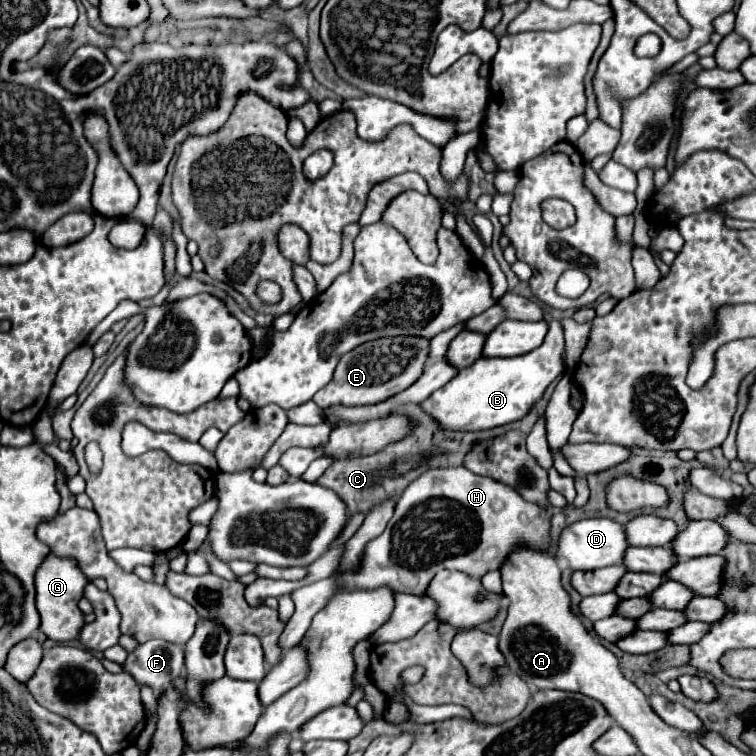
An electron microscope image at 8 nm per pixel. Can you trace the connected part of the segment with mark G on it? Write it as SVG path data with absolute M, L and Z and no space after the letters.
M50 553L36 571L36 607L40 613L40 631L46 633L52 641L74 641L84 625L82 613L78 609L78 601L84 595L88 579L82 575L76 559L60 559L58 555Z

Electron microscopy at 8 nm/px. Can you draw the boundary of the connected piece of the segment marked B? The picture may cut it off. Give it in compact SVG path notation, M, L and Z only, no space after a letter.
M558 321L548 323L548 335L544 343L520 357L508 359L476 359L470 367L458 371L444 387L434 391L422 409L428 413L442 429L448 431L480 431L500 425L508 425L524 417L530 407L542 397L544 389L562 373L564 357L564 333Z

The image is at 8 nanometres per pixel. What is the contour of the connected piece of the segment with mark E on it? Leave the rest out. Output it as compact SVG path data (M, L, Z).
M388 337L368 341L342 355L332 381L314 395L314 403L322 409L330 405L372 405L410 387L420 375L428 355L428 339L422 337Z

